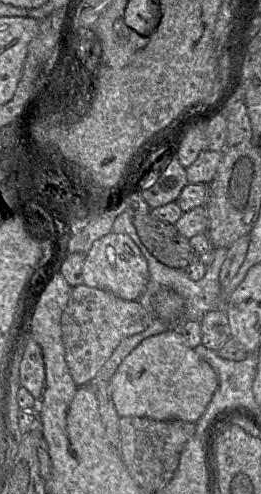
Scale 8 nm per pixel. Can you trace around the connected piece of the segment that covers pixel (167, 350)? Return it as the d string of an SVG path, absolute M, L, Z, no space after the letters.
M180 328L144 339L120 364L109 381L119 416L182 420L196 423L206 411L219 380L214 368L185 343Z

